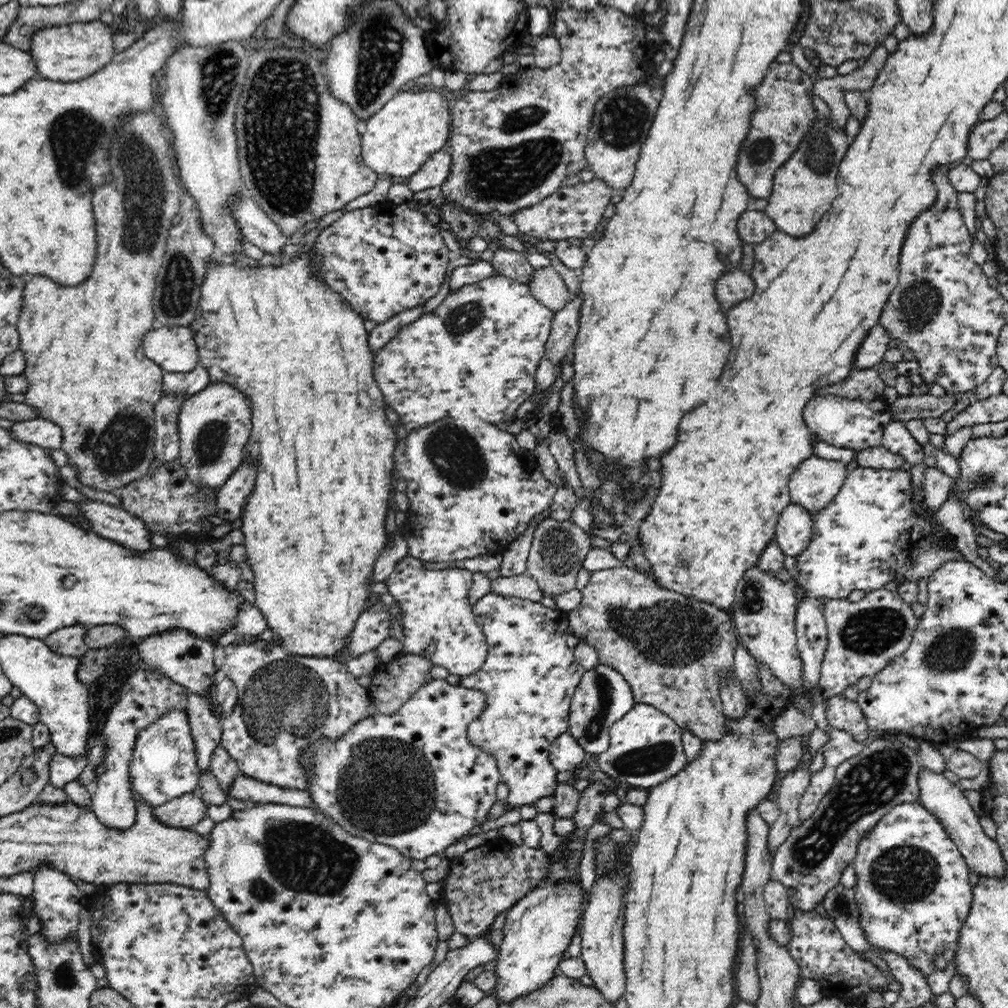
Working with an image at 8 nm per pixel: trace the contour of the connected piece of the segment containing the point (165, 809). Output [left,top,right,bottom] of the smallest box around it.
[152,793,207,830]

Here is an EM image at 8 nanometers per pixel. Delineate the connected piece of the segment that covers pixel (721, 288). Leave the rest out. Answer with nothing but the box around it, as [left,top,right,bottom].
[715,269,755,308]

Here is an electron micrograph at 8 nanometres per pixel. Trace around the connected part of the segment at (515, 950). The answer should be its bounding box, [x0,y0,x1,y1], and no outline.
[488,880,584,1006]

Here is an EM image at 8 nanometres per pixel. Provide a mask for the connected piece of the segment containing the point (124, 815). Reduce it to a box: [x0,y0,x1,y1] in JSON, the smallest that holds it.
[91,670,187,830]

